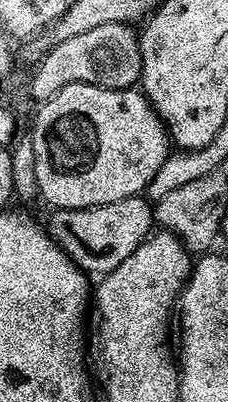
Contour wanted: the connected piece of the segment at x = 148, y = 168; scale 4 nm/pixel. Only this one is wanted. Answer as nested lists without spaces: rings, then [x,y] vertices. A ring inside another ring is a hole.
[[[72,83],[63,89],[59,89],[55,93],[55,97],[44,100],[38,107],[41,108],[38,109],[37,116],[33,119],[33,132],[31,132],[33,148],[35,149],[35,177],[37,178],[40,198],[45,198],[50,203],[50,208],[82,210],[85,207],[110,205],[112,202],[120,201],[123,198],[131,198],[132,195],[140,196],[148,188],[151,177],[155,177],[155,173],[159,173],[159,165],[163,165],[163,161],[169,158],[171,154],[169,132],[165,130],[165,124],[158,117],[157,110],[150,105],[149,100],[140,90],[116,91],[99,85]]]

